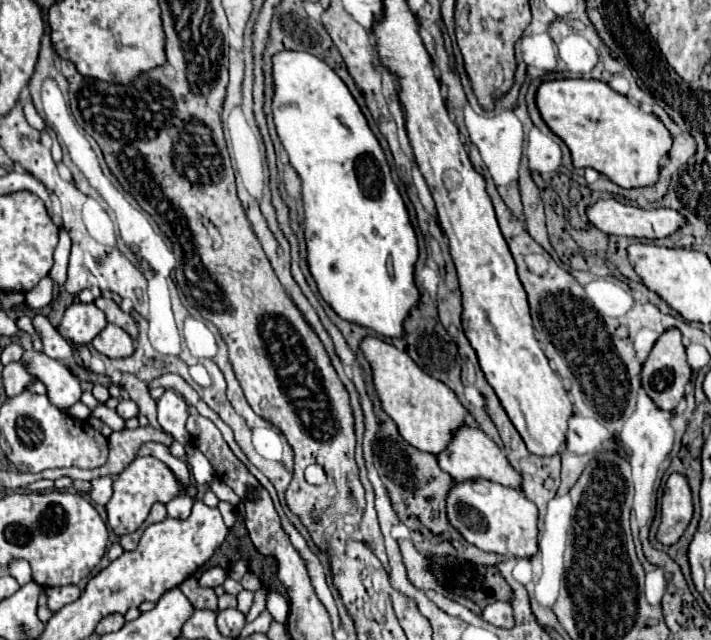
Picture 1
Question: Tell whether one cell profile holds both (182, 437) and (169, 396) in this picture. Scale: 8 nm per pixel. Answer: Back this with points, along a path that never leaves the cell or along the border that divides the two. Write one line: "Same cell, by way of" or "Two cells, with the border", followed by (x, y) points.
Same cell, by way of (176, 414)

